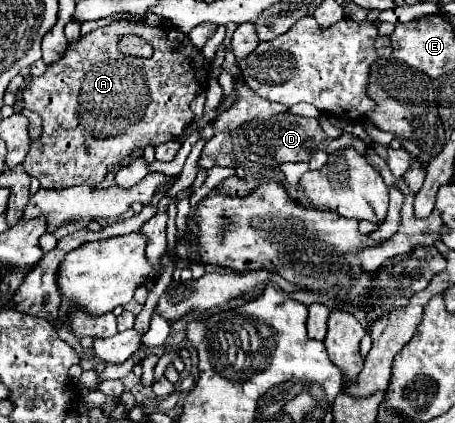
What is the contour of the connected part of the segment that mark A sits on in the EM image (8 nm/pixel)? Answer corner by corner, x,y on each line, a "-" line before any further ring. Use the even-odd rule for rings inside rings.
113,21
107,27
99,27
83,35
81,41
69,45
61,59
51,63
41,77
33,77
29,85
23,87
23,107
39,113
43,119
43,135
31,141
23,167
43,189
65,189
75,185
97,187
105,175
121,167
133,151
179,139
193,121
189,103
207,89
209,77
211,65
205,61
201,49
193,47
189,37
175,27
151,27
131,21
-
125,33
143,33
143,39
149,39
155,49
153,57
133,59
131,55
117,53
117,41

